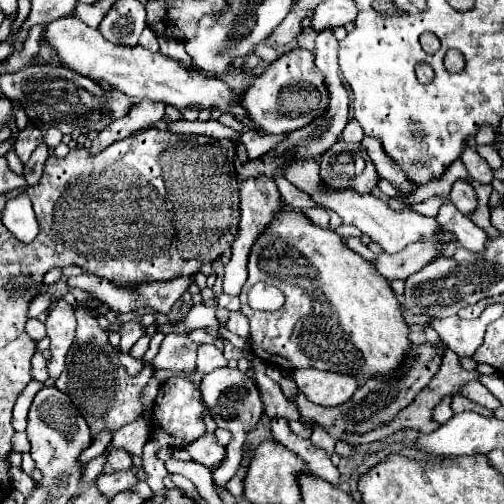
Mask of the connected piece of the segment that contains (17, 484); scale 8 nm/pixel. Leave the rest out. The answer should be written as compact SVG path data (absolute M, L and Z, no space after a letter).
M10 468L9 477L13 487L20 491L25 498L29 497L34 490L33 480L22 470Z

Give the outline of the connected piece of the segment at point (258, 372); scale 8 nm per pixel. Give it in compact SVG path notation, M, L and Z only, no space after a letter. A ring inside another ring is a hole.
M253 358L253 370L255 370L255 386L265 406L265 414L269 418L283 417L288 420L298 420L299 411L294 411L294 404L286 403L280 385L271 378L267 378L265 374L267 364Z

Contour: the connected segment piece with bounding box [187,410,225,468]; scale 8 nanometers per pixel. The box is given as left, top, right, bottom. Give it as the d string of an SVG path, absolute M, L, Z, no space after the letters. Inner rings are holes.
M205 410L205 426L207 426L207 432L199 440L195 440L193 444L189 444L187 452L189 452L191 460L195 460L195 462L199 462L199 464L203 464L207 468L211 468L211 466L219 464L225 458L225 448L219 446L213 440L213 430L217 426L215 426L213 418L207 414L207 410Z

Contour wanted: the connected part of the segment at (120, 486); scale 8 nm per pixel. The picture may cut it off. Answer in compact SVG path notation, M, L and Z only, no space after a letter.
M133 470L127 472L117 472L117 474L101 474L97 478L97 490L105 496L105 498L113 498L115 494L131 488L133 484L137 484L137 476L133 474Z

